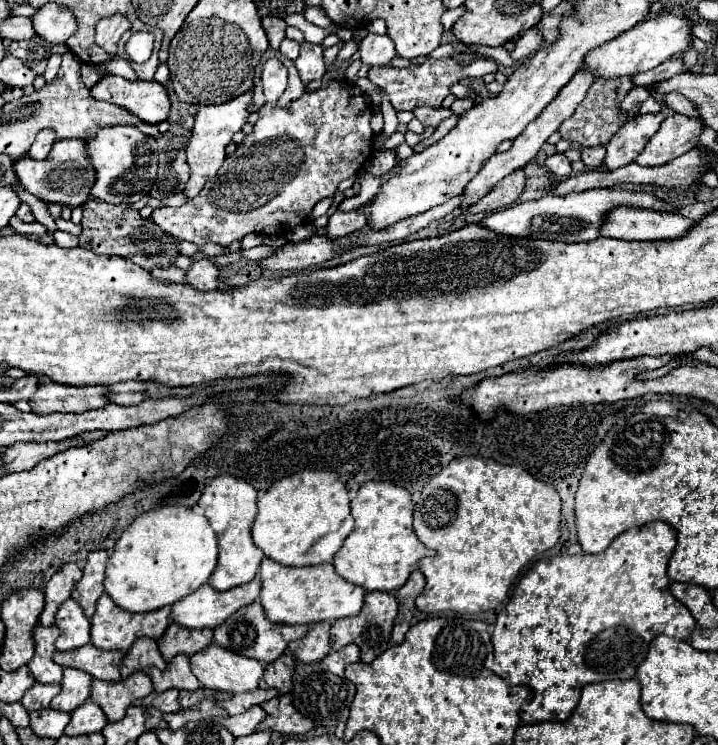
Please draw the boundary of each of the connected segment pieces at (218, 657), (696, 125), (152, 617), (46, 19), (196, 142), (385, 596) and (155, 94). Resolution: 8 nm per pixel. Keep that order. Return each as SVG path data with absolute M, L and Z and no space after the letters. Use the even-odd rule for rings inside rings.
M211 643L191 657L191 671L209 689L241 693L259 687L265 665Z
M677 113L669 115L659 131L649 139L641 155L635 159L637 165L655 167L673 161L679 155L685 155L697 145L701 133L701 119L685 119Z
M101 595L99 603L95 607L95 613L91 617L91 643L99 649L121 649L123 653L129 651L133 641L137 637L151 637L159 639L165 629L169 627L169 613L171 609L155 609L149 613L129 613L121 607L117 607L109 595Z
M45 3L39 7L31 21L35 33L49 43L65 43L77 31L73 13L57 3Z
M245 93L233 101L227 101L225 105L203 105L199 107L199 113L195 115L195 125L191 129L191 139L187 143L187 163L191 169L191 177L183 189L187 199L193 199L199 195L199 191L203 189L203 185L213 179L219 171L219 167L225 161L225 147L231 141L233 133L241 131L241 127L245 125L249 113L247 113L247 105L251 103L251 93Z
M371 591L365 595L365 605L355 617L337 619L331 627L331 649L343 649L349 643L357 643L361 649L361 661L371 663L379 657L391 641L391 627L397 615L397 599L387 591Z
M117 75L105 77L91 89L91 97L127 109L143 123L161 123L169 115L169 95L157 81L127 81Z

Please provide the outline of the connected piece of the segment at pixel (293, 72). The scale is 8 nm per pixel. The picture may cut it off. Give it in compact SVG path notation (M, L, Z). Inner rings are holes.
M283 59L283 65L289 67L289 85L287 85L285 93L279 97L279 107L289 105L291 101L295 101L297 97L301 97L301 95L305 93L305 87L303 87L303 83L301 83L301 79L299 79L299 73L297 73L297 67L293 65L293 61Z

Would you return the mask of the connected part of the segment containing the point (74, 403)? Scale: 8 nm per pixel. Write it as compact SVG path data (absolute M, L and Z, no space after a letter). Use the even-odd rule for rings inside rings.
M49 377L39 379L37 393L29 399L33 413L85 413L107 405L105 395L99 395L99 387L69 387L55 383Z

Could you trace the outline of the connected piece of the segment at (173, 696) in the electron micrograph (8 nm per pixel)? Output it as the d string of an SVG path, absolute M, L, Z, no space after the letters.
M169 689L165 693L151 693L145 699L135 701L137 705L155 705L157 709L161 709L163 713L177 713L179 707L179 691L177 689Z

